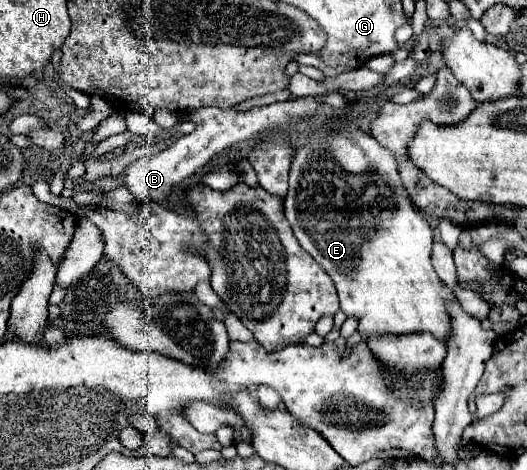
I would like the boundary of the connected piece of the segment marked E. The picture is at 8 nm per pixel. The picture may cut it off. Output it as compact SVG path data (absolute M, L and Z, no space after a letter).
M345 125L343 131L317 133L315 141L293 155L289 193L283 201L283 209L301 247L333 279L341 311L347 317L359 319L357 331L363 341L369 341L371 335L407 333L431 333L439 341L449 341L451 315L447 313L447 303L457 301L457 297L431 265L433 227L407 195L397 173L395 155L381 147L371 135L355 125Z

